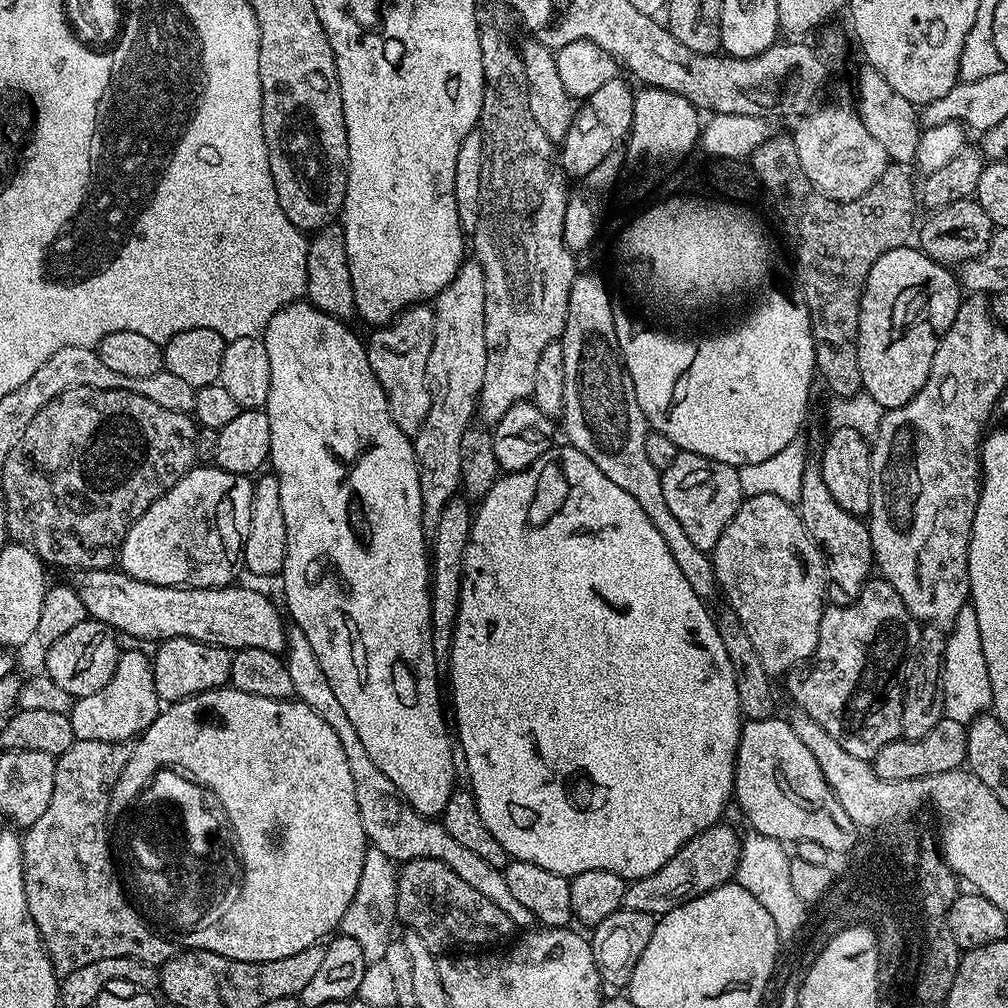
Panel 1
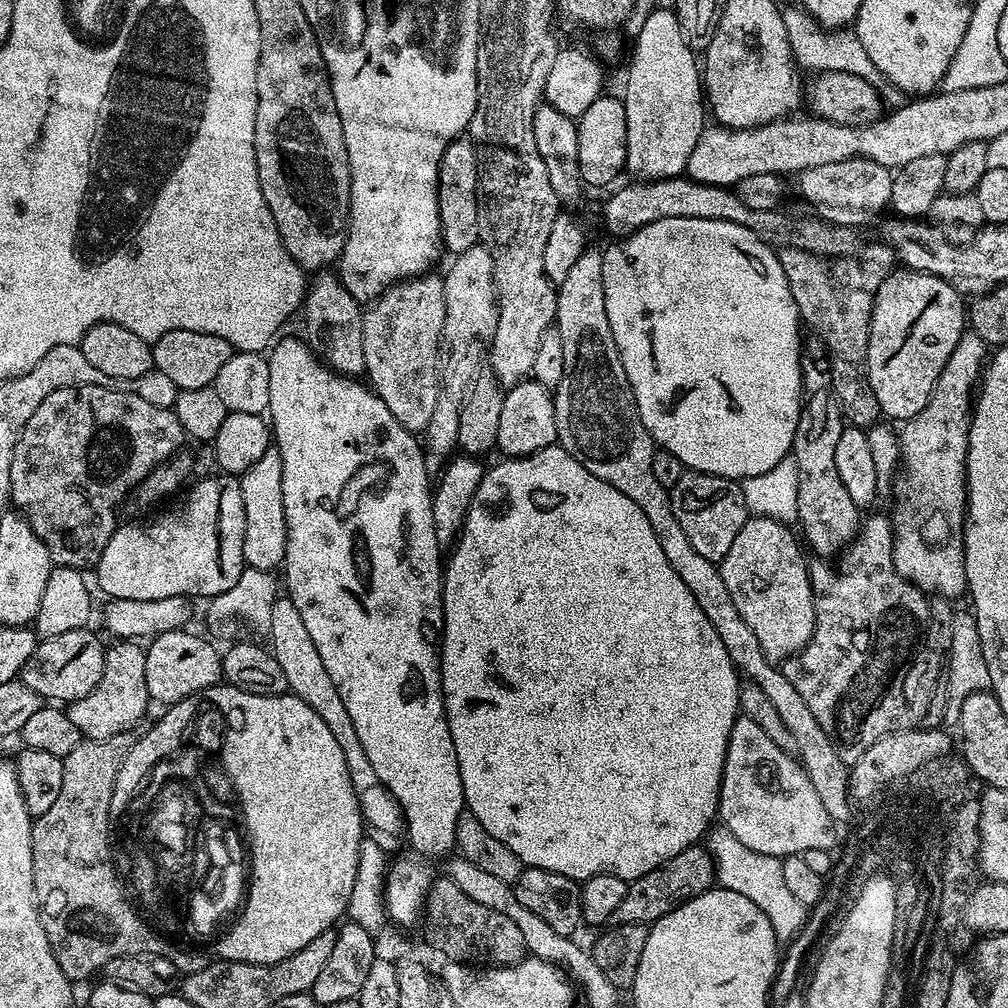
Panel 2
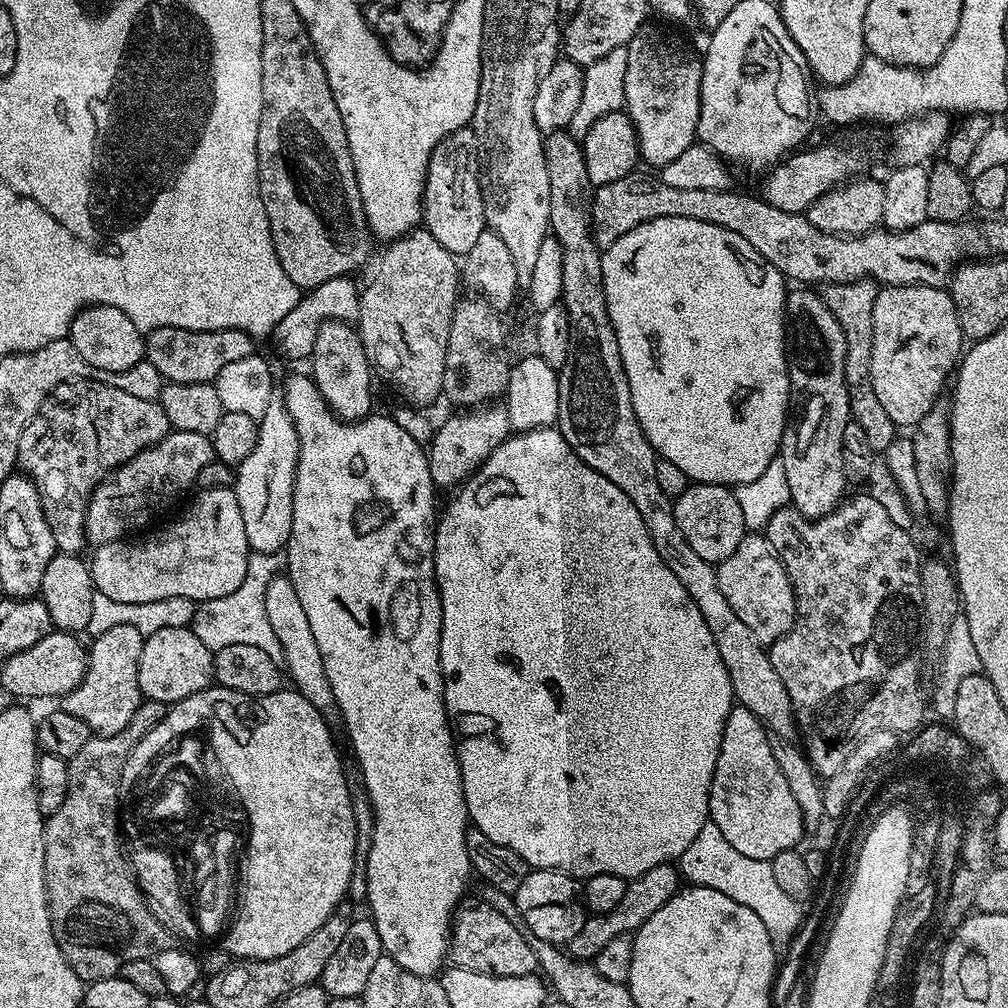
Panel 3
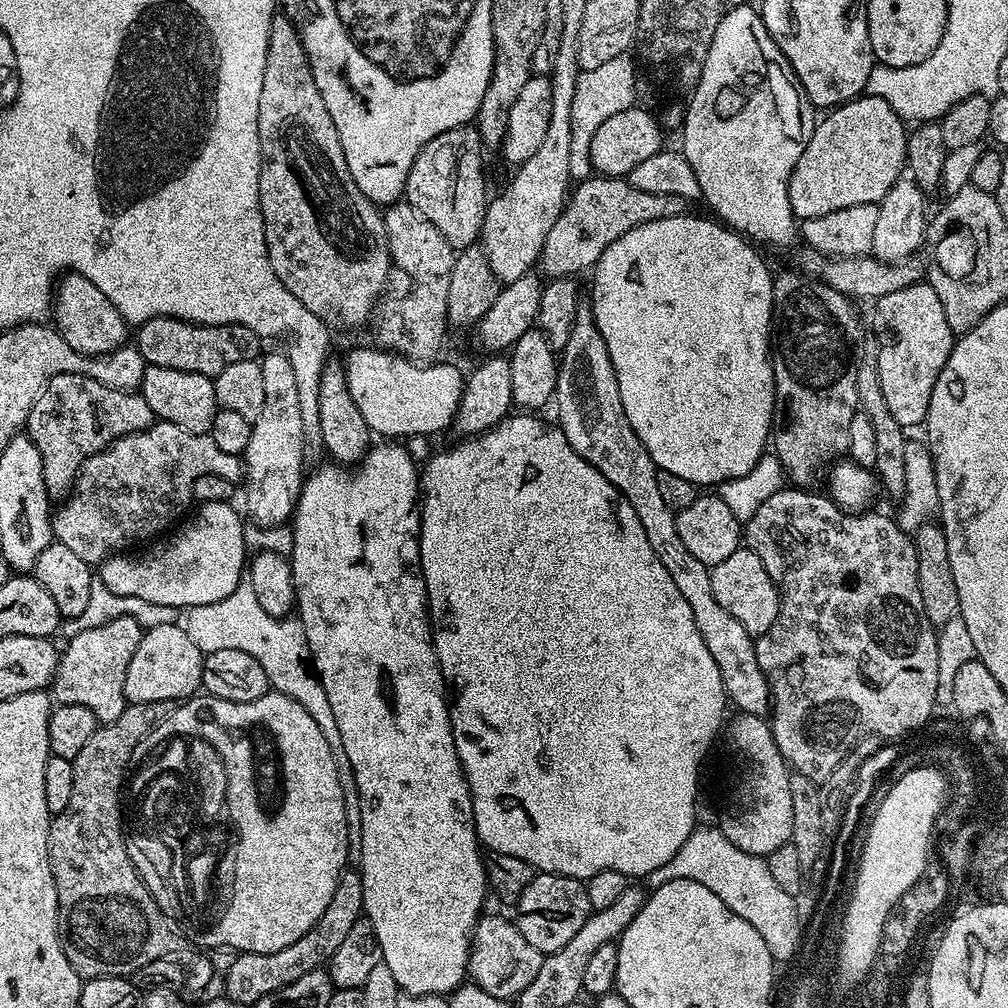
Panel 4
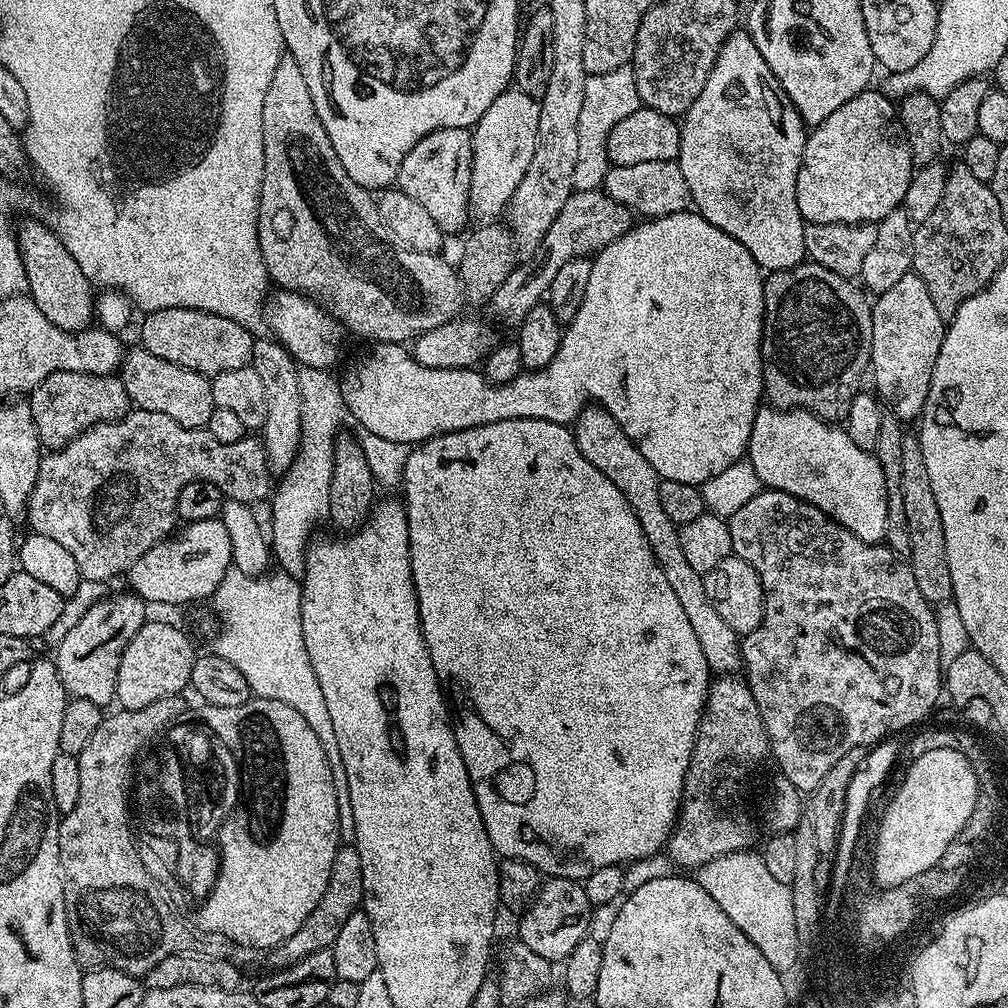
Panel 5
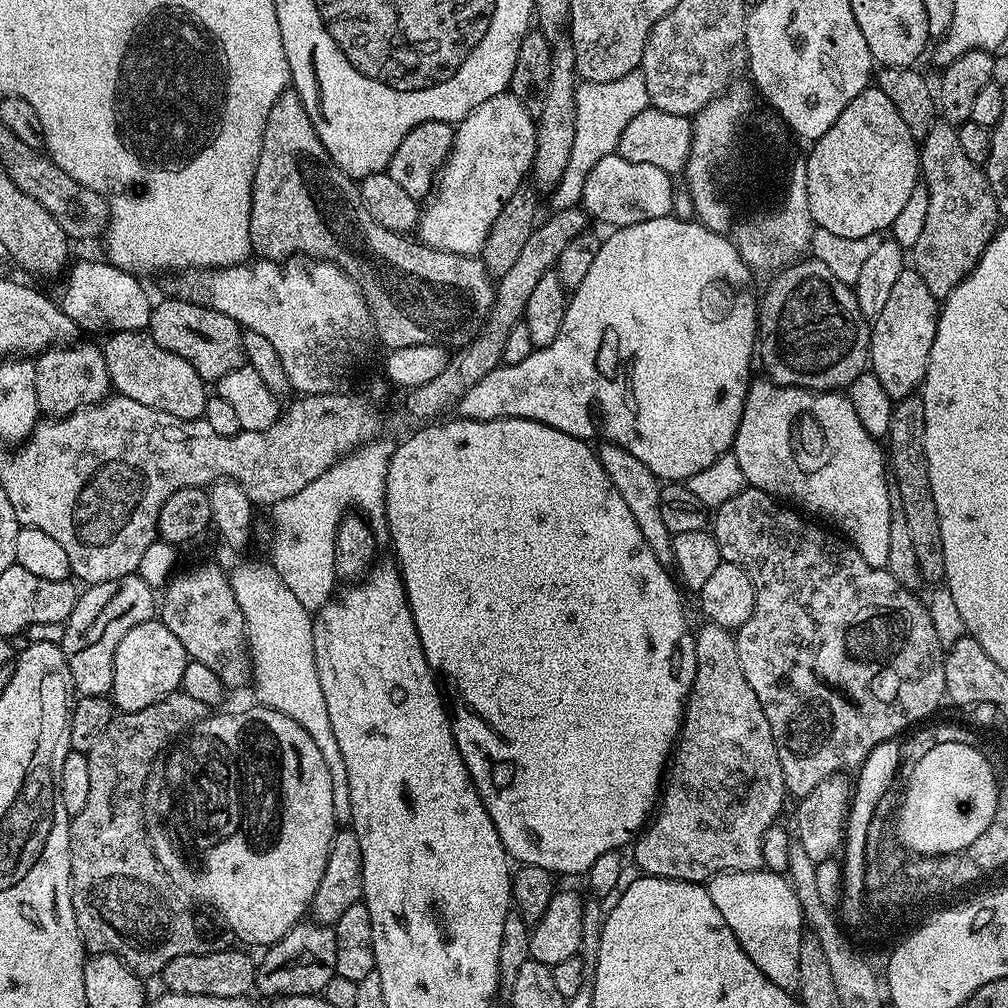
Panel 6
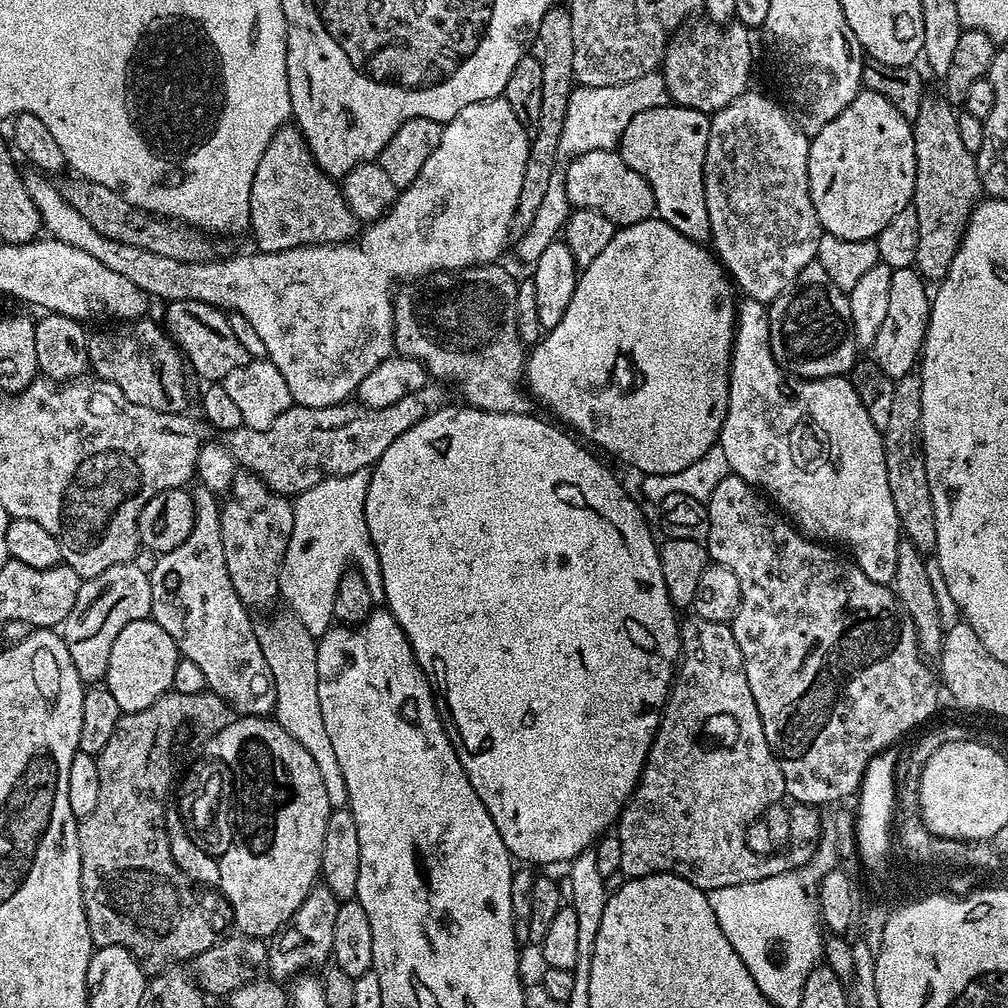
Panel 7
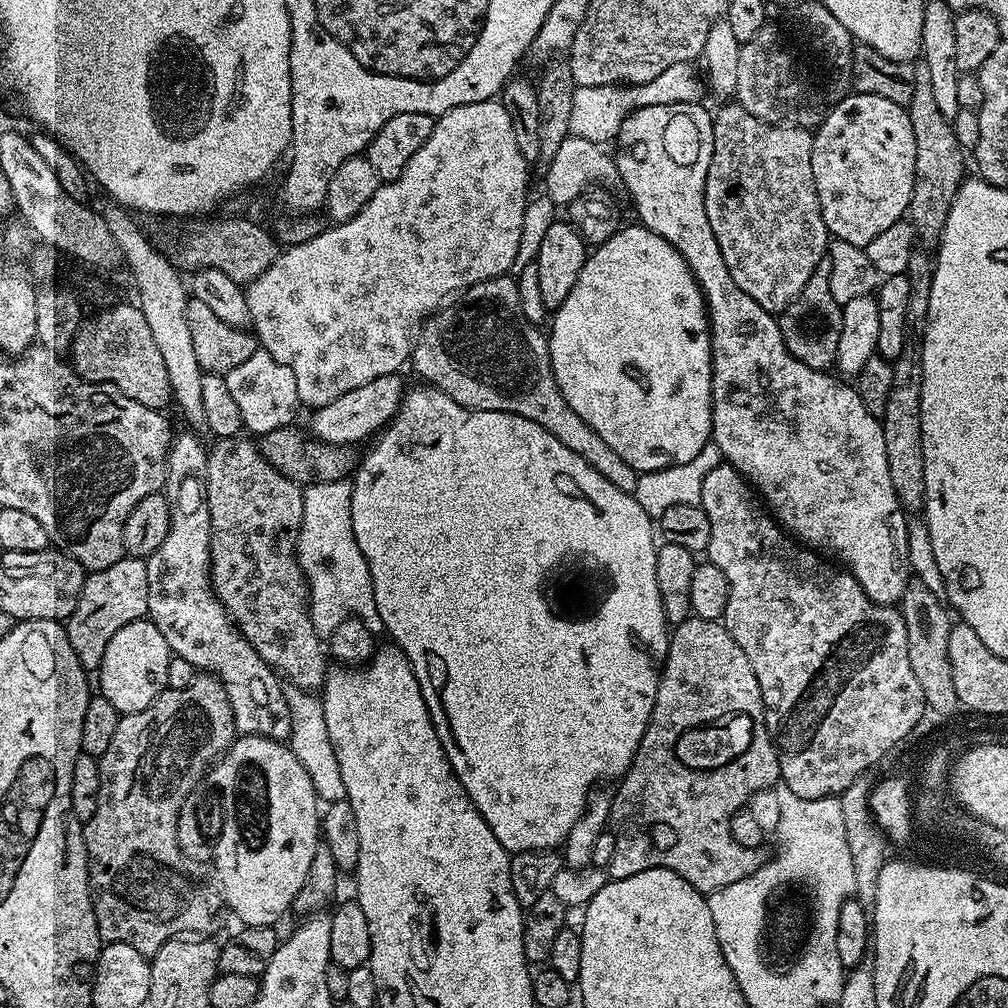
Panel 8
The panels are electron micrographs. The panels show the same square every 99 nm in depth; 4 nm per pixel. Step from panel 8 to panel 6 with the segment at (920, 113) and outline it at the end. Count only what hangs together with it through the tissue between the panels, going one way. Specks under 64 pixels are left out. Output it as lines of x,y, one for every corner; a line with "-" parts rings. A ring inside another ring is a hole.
933,123
918,147
922,184
928,189
928,205
922,234
910,250
910,264
922,282
926,282
930,294
943,302
972,273
986,246
996,237
1002,217
983,167
966,158
953,125

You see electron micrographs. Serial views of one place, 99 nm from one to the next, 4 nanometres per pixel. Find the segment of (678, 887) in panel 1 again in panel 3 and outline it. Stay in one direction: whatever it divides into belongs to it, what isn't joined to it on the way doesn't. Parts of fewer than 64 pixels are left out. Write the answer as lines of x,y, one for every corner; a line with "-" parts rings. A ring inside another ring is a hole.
667,863
654,866
654,870
646,870
646,874
628,881
626,895
618,901
618,906
614,906
614,910
610,910
604,916
589,915
585,919
582,930
578,930
578,934
574,934
572,939
571,955
578,961
595,961
598,950
602,950
602,946
606,946
610,938
635,933
637,928
641,928
660,907
670,902
670,898
676,895
678,891
676,880
678,881
677,869
671,863

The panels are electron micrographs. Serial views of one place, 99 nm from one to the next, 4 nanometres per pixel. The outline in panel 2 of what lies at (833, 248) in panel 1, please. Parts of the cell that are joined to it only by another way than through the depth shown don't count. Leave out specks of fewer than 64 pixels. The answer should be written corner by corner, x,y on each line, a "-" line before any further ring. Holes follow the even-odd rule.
876,244
870,245
869,248
862,249
863,247
861,247
858,252
858,255
860,254
860,260
852,260
854,258
825,258
816,256
813,252
805,252
803,248
797,248
795,246
785,247
783,251
779,253
780,265
786,274
786,278
790,282
790,294
794,294
794,302
800,311
801,321
803,321
807,327
809,324
809,326
816,331
813,333
824,343
828,351
828,361
830,362
830,370
832,371
832,389
836,395
836,401
840,404
841,413
849,425
865,430
871,428
882,416
880,407
878,406
878,398
874,398
874,390
870,390
870,382
868,381
868,347
870,346
870,318
874,310
874,298
878,294
878,286
882,286
882,282
894,271
894,265
897,263
896,254
892,251
891,247
883,247
884,248
879,248

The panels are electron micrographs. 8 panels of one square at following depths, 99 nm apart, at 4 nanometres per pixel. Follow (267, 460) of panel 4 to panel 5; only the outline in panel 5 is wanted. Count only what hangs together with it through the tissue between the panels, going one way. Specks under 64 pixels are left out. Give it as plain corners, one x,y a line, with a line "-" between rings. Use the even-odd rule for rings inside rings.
256,338
252,342
252,363
266,394
266,422
262,429
264,453
273,473
283,474
300,453
300,427
302,426
302,398
300,372
296,359
275,338

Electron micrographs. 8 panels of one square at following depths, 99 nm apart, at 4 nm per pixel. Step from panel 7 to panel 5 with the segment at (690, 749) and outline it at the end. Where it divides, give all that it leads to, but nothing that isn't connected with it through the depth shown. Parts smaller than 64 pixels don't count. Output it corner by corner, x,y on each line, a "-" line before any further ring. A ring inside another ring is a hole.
736,674
717,675
708,685
704,713
684,779
680,814
666,845
666,853
674,863
695,870
722,854
742,852
755,845
752,843
756,840
756,824
744,805
744,783
769,756
768,732
747,683

